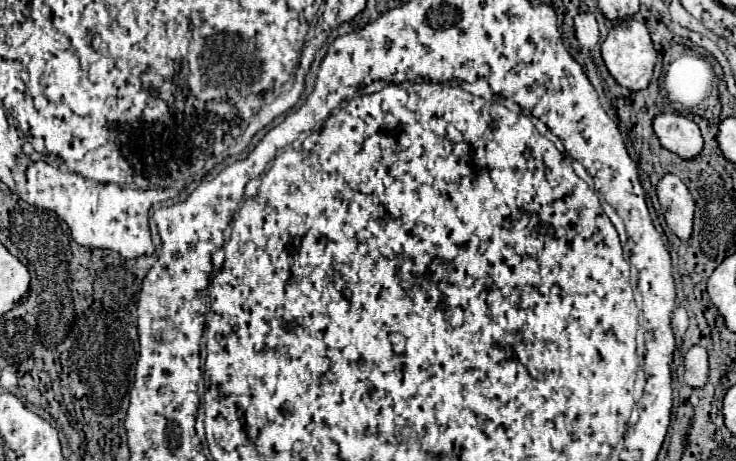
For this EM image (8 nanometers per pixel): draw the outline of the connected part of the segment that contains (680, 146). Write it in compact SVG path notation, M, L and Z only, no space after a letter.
M658 114L652 126L660 144L680 158L688 160L702 152L702 136L694 120L682 114Z

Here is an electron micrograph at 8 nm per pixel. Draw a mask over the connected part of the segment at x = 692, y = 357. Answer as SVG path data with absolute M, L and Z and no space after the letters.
M692 346L684 356L684 382L692 388L704 386L708 380L708 352L702 346Z

